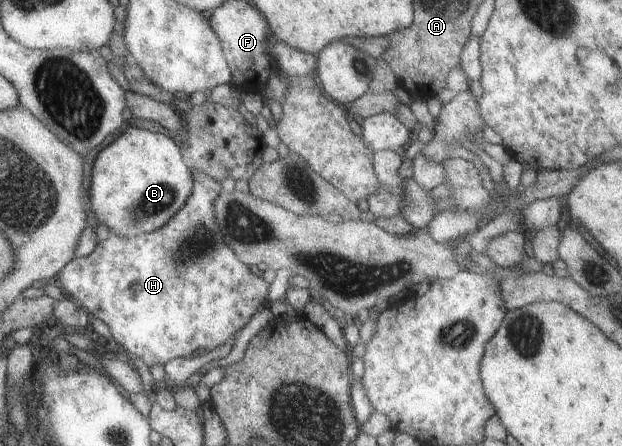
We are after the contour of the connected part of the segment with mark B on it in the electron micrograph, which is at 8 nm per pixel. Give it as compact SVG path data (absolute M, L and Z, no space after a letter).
M128 127L102 149L92 167L89 198L98 223L117 236L133 238L160 229L190 197L192 169L182 159L183 151L170 137Z

